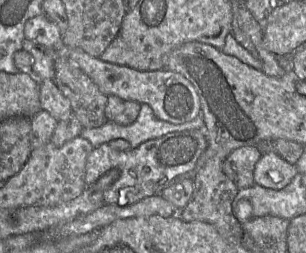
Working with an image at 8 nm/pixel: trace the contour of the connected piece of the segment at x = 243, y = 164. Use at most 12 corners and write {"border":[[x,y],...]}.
{"border":[[256,146],[232,151],[224,174],[243,189],[254,185],[262,153]]}

